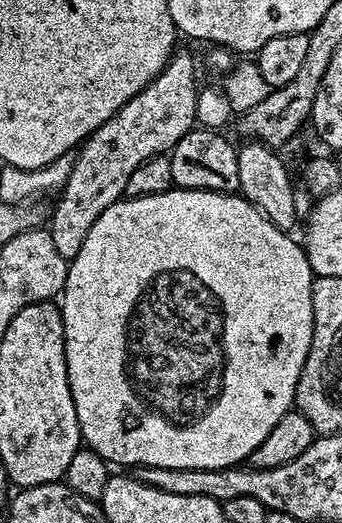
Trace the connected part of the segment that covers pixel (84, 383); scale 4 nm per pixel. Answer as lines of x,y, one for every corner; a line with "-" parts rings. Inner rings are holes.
174,188
167,192
159,192
155,196
143,196
142,198
122,197
121,201
111,204
97,217
95,224
91,224
91,232
87,232
87,240
83,240
83,248
79,248
79,252
69,262
69,271
65,277
65,288
59,298
61,315
65,325
65,359
67,360
69,387
71,388
71,396
75,400
75,412
79,420
81,436
84,445
88,449
96,452
99,457
104,458
110,464
118,462
121,465
118,467
121,468
154,466
155,468
207,468
208,470
224,470
226,466
244,463
248,459
250,451
258,448
259,444
263,444
264,440
267,439
269,430
275,428
276,422
283,419
287,408
294,405
294,394
299,384
301,366
307,360
309,349
311,348
311,340
313,339
313,284
315,275
311,264
307,260
302,243
298,239
296,242
295,239
289,237
293,236
290,236
284,230
278,230
275,224
271,224
271,220
267,220
267,216
259,213
256,206
252,206
246,198
242,198
240,193
237,192
224,194
223,192
211,192
210,190
182,190
-
177,302
209,302
209,314
217,314
217,310
225,310
227,321
231,323
227,331
229,374
225,374
225,398
221,398
221,402
217,406
213,406
212,416
207,421
201,422
199,426
189,426
189,398
185,398
185,394
197,394
197,326
205,326
205,318
193,318
193,314
189,314
189,326
185,326
185,330
193,330
193,338
189,338
189,346
185,346
185,350
181,350
181,346
177,346
177,350
173,350
173,318
177,318
177,314
181,314
181,310
177,310

